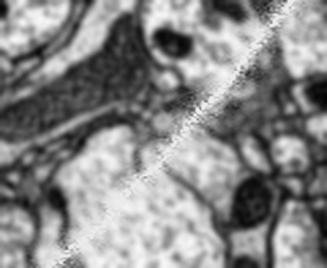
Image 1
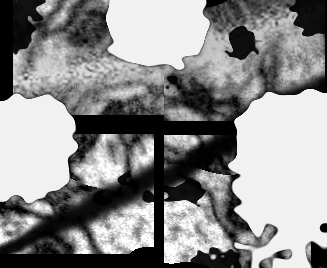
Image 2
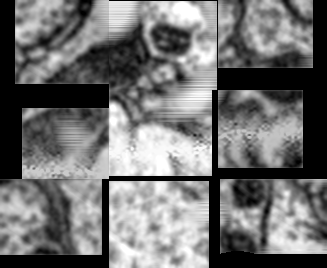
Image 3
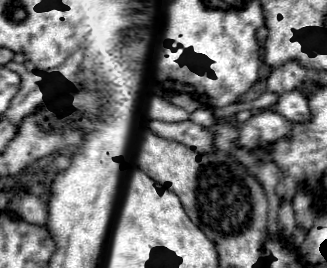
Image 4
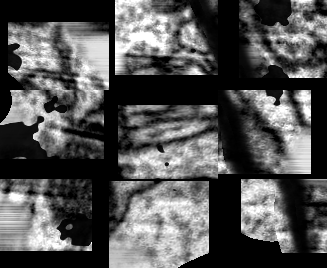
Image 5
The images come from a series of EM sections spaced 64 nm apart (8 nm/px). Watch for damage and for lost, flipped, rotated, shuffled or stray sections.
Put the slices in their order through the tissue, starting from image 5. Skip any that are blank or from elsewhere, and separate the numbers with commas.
5, 4, 2, 1, 3

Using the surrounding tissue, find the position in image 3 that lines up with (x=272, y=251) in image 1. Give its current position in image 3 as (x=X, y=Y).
(x=270, y=234)

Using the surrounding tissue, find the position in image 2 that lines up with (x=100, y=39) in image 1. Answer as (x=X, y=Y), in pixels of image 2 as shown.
(x=102, y=28)

